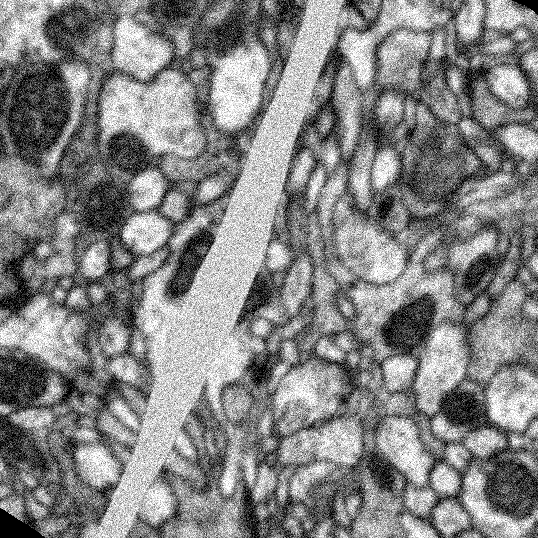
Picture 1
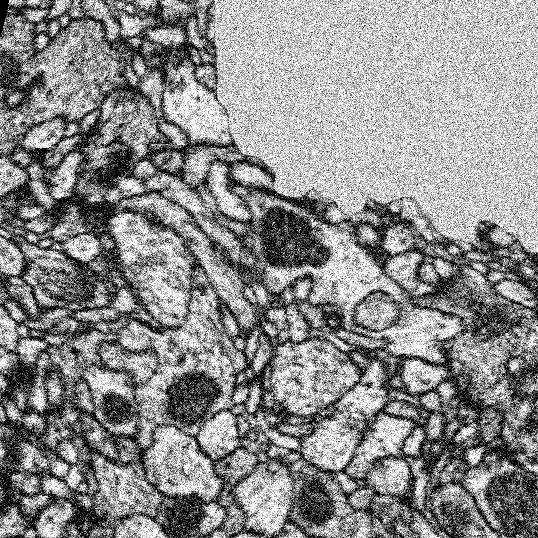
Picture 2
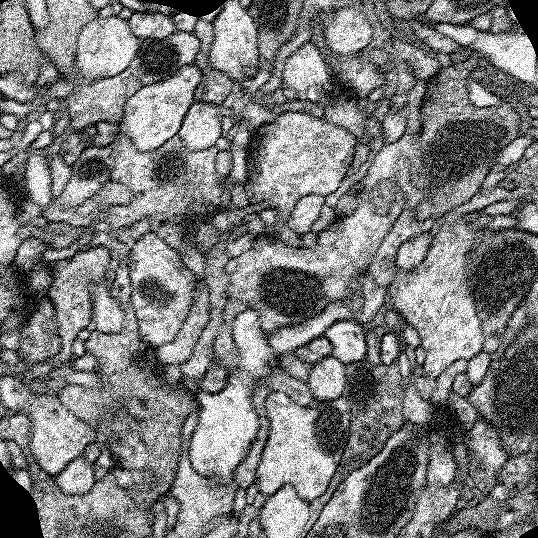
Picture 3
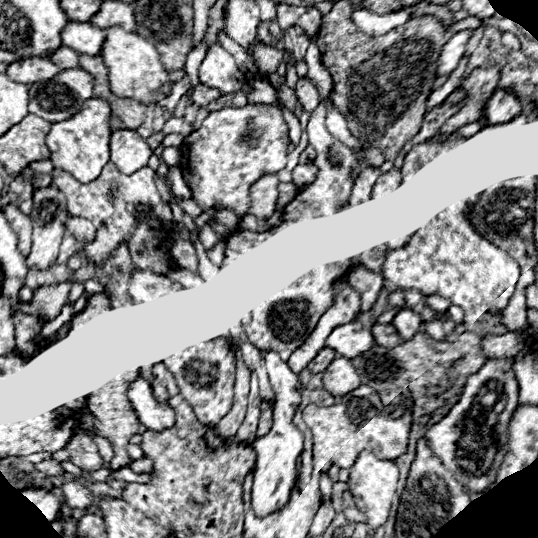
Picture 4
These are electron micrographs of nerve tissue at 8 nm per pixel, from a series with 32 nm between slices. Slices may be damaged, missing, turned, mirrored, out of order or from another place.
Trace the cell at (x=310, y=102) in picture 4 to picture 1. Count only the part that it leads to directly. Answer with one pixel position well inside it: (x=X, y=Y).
(x=265, y=485)

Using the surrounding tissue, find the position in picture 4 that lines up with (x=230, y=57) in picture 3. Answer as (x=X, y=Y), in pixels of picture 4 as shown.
(x=135, y=82)

